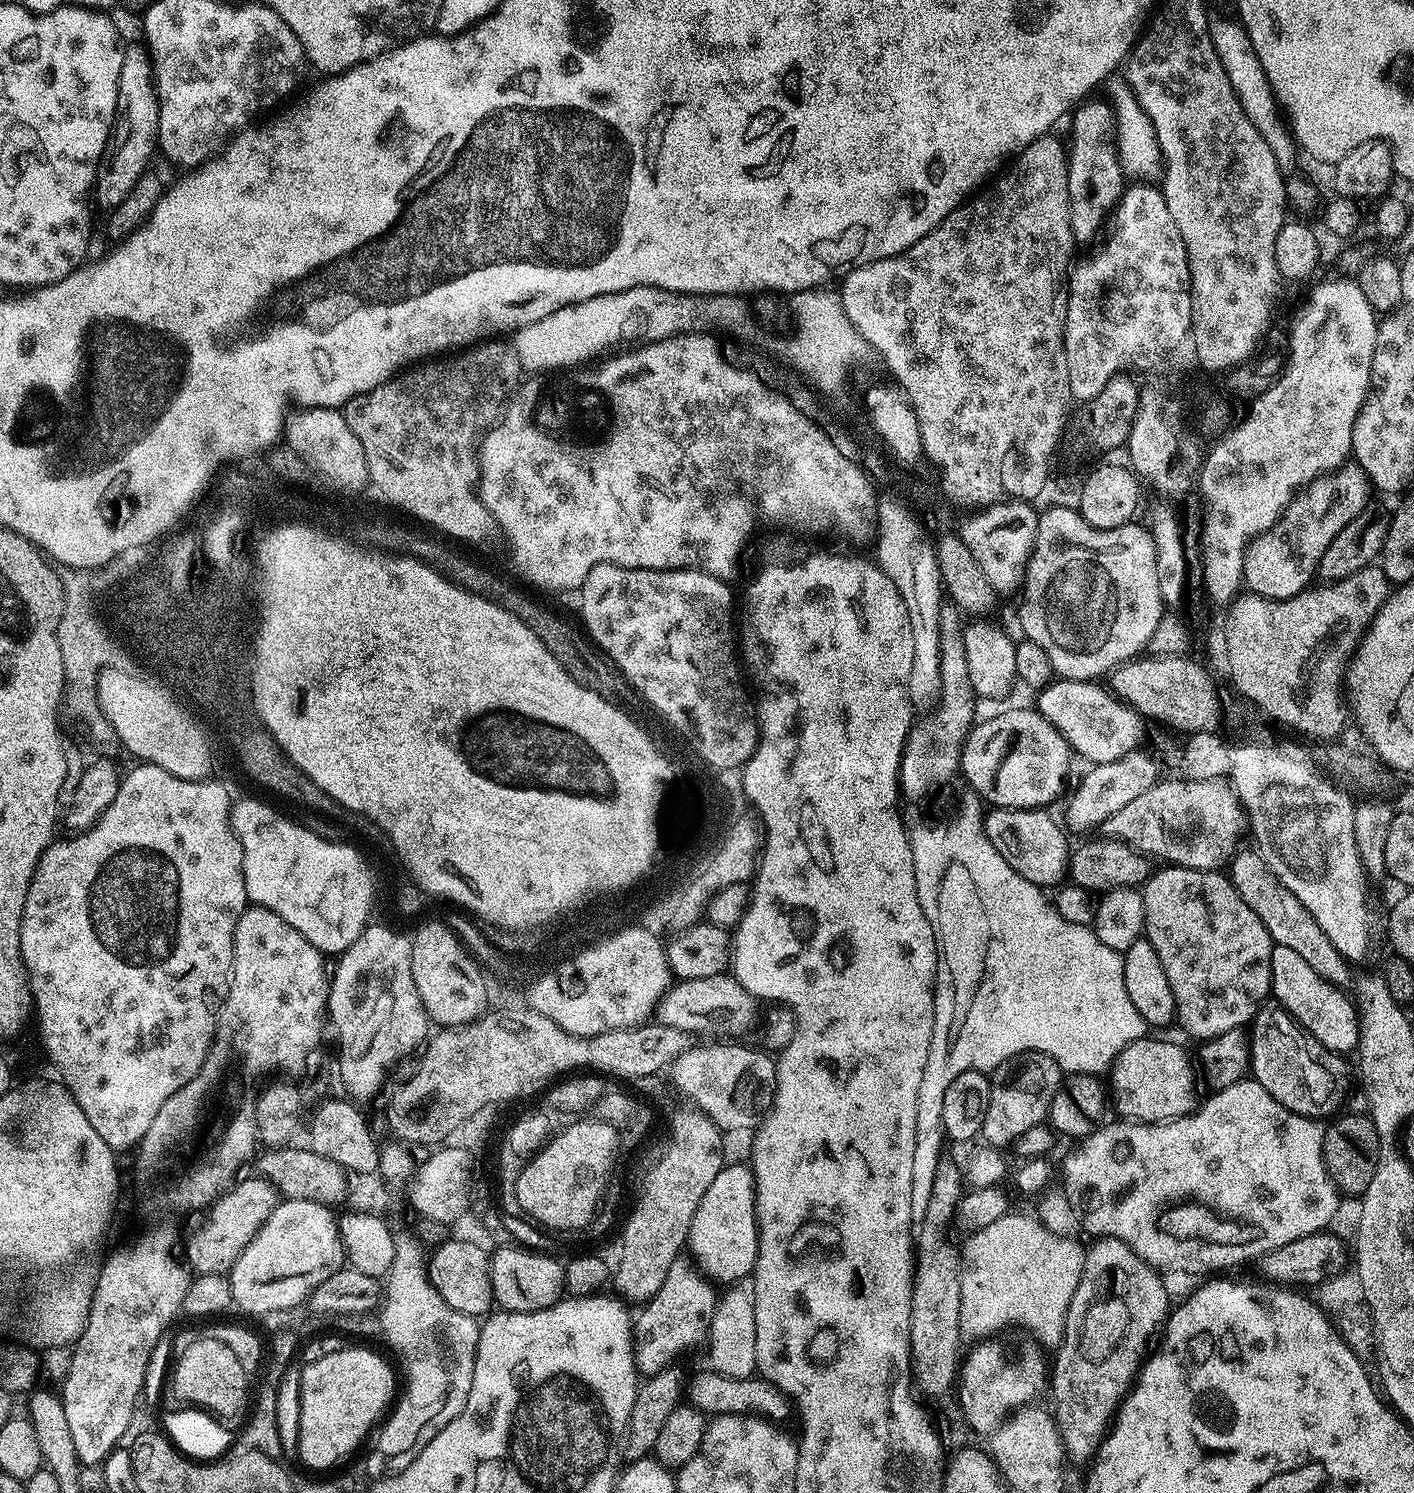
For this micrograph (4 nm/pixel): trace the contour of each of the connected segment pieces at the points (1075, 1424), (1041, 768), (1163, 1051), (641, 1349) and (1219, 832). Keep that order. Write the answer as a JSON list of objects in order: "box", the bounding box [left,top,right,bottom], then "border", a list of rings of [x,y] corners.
[{"box":[1050,1236,1170,1464],"border":[[[1102,1236],[1091,1242],[1093,1244],[1087,1245],[1084,1254],[1084,1269],[1078,1290],[1074,1290],[1074,1298],[1070,1298],[1070,1306],[1066,1310],[1064,1336],[1055,1349],[1056,1365],[1050,1368],[1050,1392],[1052,1388],[1056,1398],[1054,1415],[1060,1425],[1067,1459],[1076,1464],[1083,1460],[1084,1463],[1091,1461],[1100,1449],[1100,1444],[1106,1439],[1106,1433],[1120,1410],[1120,1401],[1128,1395],[1154,1337],[1170,1316],[1165,1277],[1157,1269],[1146,1263],[1129,1244],[1114,1236]]]},{"box":[960,707,1074,808],"border":[[[1035,707],[1008,708],[989,720],[973,723],[964,737],[960,748],[960,772],[971,791],[979,794],[981,801],[998,808],[1043,808],[1049,807],[1051,800],[1060,796],[1064,788],[1064,779],[1068,776],[1068,767],[1074,761],[1074,753],[1066,738],[1056,728],[1050,726]]]},{"box":[1110,1038,1198,1124],"border":[[[1145,1038],[1130,1042],[1118,1053],[1110,1069],[1110,1104],[1115,1115],[1117,1112],[1117,1117],[1137,1124],[1162,1124],[1191,1112],[1198,1104],[1198,1076],[1190,1056],[1189,1060],[1172,1040]]]},{"box":[634,1254,718,1377],"border":[[[681,1254],[670,1266],[662,1290],[643,1305],[634,1320],[634,1343],[636,1362],[641,1377],[658,1374],[663,1368],[673,1367],[682,1352],[695,1344],[702,1345],[709,1339],[711,1320],[714,1318],[718,1301],[715,1283],[702,1274],[697,1261],[691,1255]]]},{"box":[1099,778,1246,872],"border":[[[1161,778],[1150,790],[1146,790],[1146,794],[1138,794],[1134,802],[1122,806],[1118,814],[1110,814],[1110,818],[1106,818],[1106,822],[1100,824],[1099,835],[1105,840],[1120,840],[1145,858],[1157,856],[1160,862],[1167,861],[1169,865],[1177,868],[1197,868],[1207,872],[1223,869],[1237,851],[1236,835],[1242,830],[1245,831],[1246,817],[1244,807],[1233,792],[1231,783],[1221,780],[1218,778],[1205,780]]]}]

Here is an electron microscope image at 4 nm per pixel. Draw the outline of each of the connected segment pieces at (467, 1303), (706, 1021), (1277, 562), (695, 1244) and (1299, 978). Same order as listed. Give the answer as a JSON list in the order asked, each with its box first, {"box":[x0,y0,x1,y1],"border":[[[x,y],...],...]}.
[{"box":[426,1238,493,1318],"border":[[[449,1238],[431,1249],[426,1263],[434,1290],[438,1290],[438,1294],[442,1294],[442,1298],[454,1310],[477,1318],[487,1317],[493,1311],[492,1262],[489,1249],[484,1249],[472,1240]]]},{"box":[654,974,758,1038],"border":[[[721,974],[719,976],[711,976],[710,978],[694,978],[693,980],[682,980],[676,983],[673,983],[669,987],[668,991],[664,993],[664,996],[661,997],[660,1001],[656,1003],[656,1008],[654,1011],[654,1020],[657,1024],[665,1024],[666,1026],[674,1026],[678,1030],[683,1032],[691,1032],[693,1034],[699,1034],[699,1032],[705,1032],[708,1035],[708,1038],[736,1038],[739,1032],[744,1032],[748,1027],[755,1025],[758,1020],[758,1012],[756,1016],[756,1007],[758,1007],[758,1001],[755,996],[751,996],[743,986],[736,981],[736,977],[731,974]]]},{"box":[1244,462,1369,600],"border":[[[1355,462],[1345,463],[1334,473],[1309,484],[1292,501],[1280,521],[1248,546],[1244,556],[1244,584],[1247,591],[1267,600],[1289,600],[1305,591],[1317,575],[1326,546],[1330,546],[1334,537],[1369,507],[1368,492],[1368,477]]]},{"box":[688,1165,760,1281],"border":[[[725,1165],[706,1190],[706,1195],[694,1210],[688,1244],[705,1271],[716,1280],[743,1281],[756,1268],[760,1249],[760,1226],[757,1219],[756,1179],[749,1165]]]},{"box":[1270,944,1360,1053],"border":[[[1281,944],[1275,945],[1270,958],[1272,975],[1271,995],[1275,1003],[1281,1004],[1304,1031],[1322,1042],[1331,1052],[1355,1053],[1360,1043],[1360,1018],[1357,1005],[1347,1000],[1345,993],[1335,988],[1322,974],[1317,974],[1294,950]]]}]

